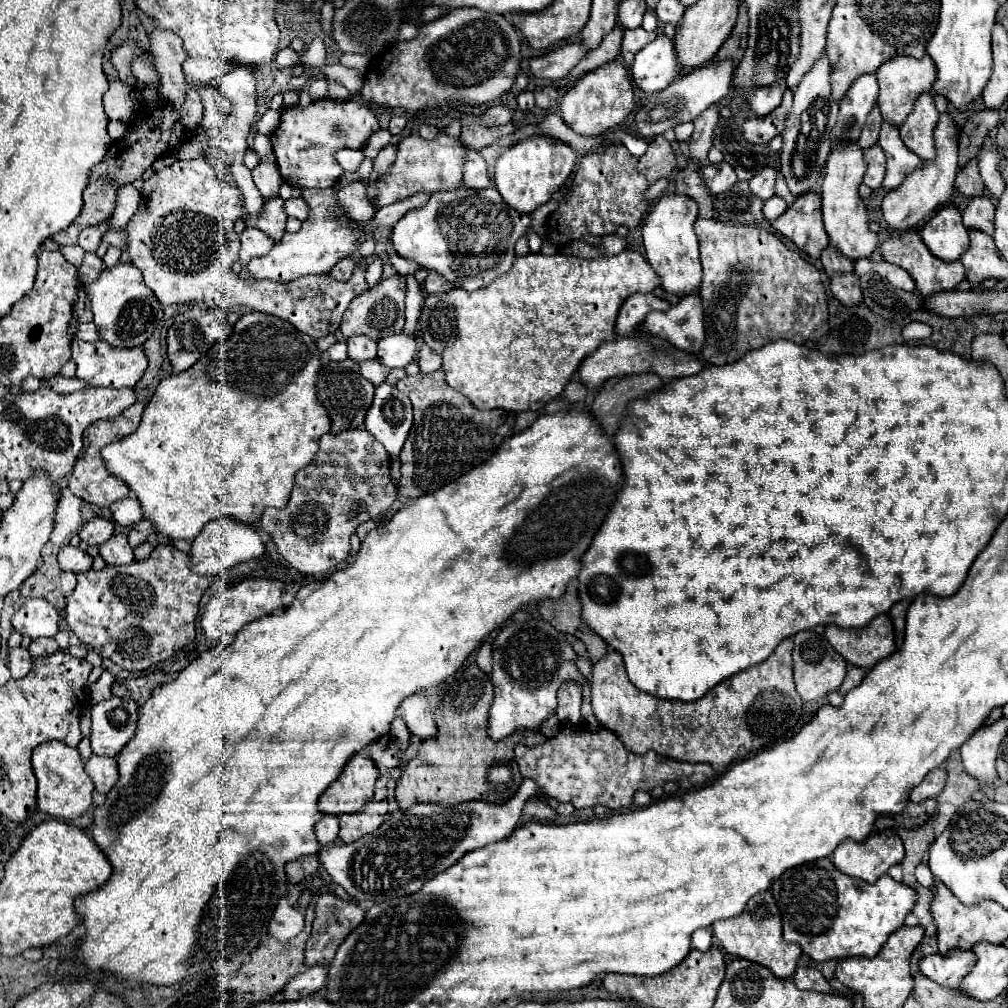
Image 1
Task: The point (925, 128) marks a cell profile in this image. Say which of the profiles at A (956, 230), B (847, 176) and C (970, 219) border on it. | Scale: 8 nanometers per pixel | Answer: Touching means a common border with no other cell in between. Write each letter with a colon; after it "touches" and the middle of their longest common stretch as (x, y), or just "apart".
A: apart
B: apart
C: apart

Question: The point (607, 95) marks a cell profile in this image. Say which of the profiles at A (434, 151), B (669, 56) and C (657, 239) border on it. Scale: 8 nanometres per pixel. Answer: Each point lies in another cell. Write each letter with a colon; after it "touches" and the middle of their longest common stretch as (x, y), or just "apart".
A: apart
B: touches (631, 80)
C: apart

